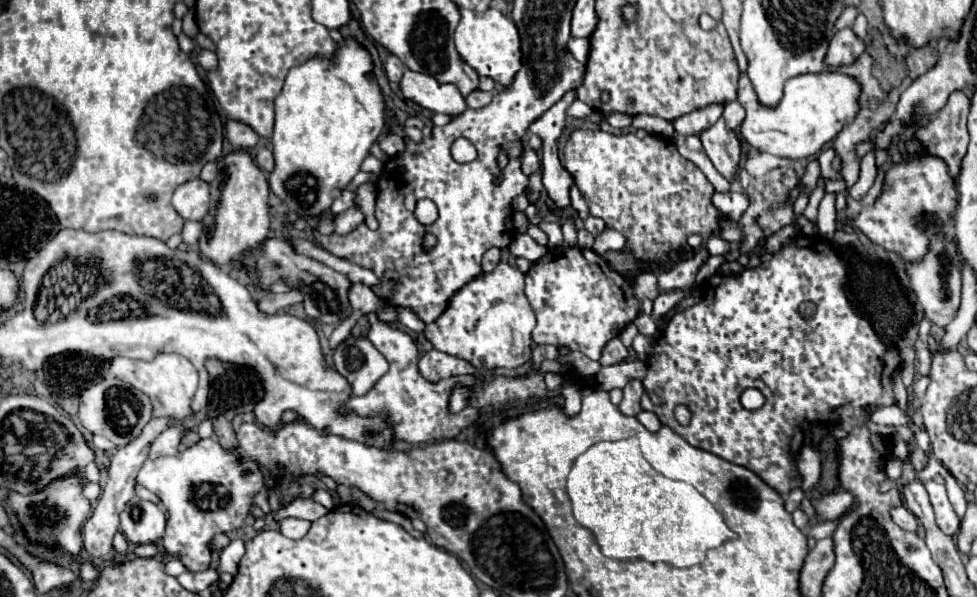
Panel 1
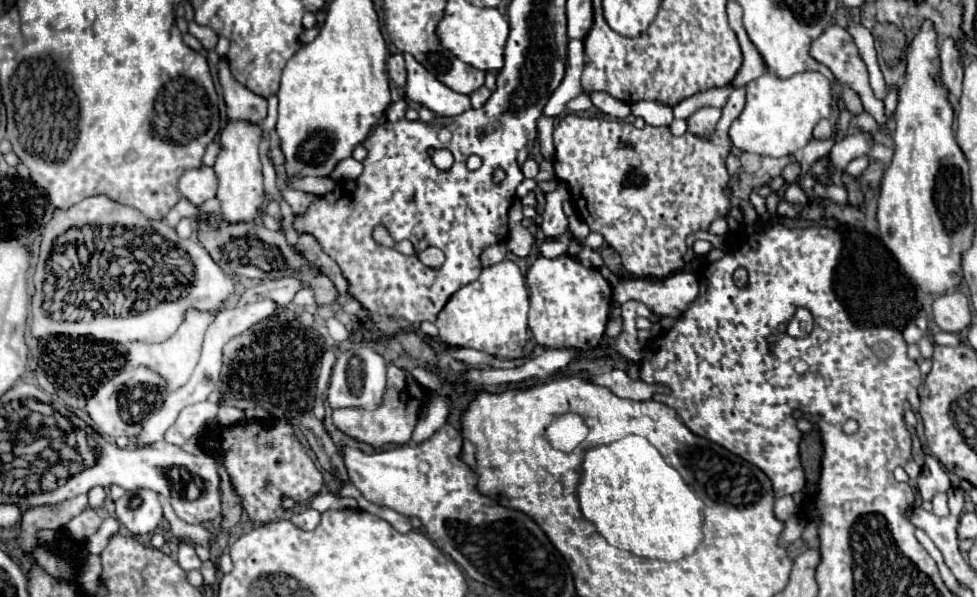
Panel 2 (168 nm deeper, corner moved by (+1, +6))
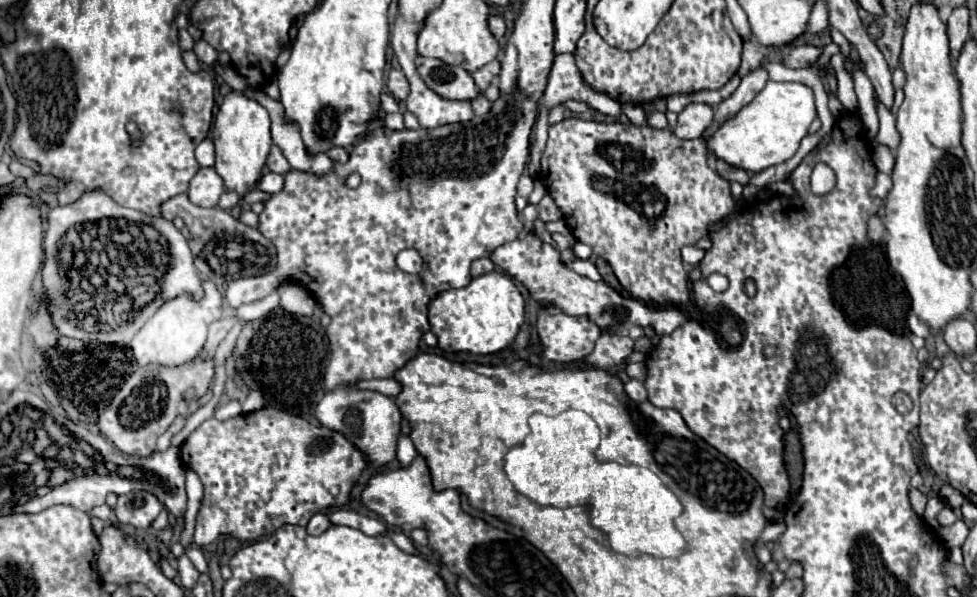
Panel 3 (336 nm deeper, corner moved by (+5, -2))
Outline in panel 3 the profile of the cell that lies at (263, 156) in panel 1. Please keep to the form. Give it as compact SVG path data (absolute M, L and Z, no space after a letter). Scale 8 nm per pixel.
M271 146L271 152L269 152L269 158L267 158L267 168L271 170L271 172L277 172L277 174L287 174L289 170L291 170L291 166L289 166L289 162L287 162L287 158L285 158L285 154L281 152L281 148L279 146Z

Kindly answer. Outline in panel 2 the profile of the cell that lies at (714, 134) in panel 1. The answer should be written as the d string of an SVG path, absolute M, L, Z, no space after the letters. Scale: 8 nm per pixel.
M701 108L699 112L695 112L687 124L689 124L689 132L695 136L711 136L717 122L721 118L721 110L719 108Z

